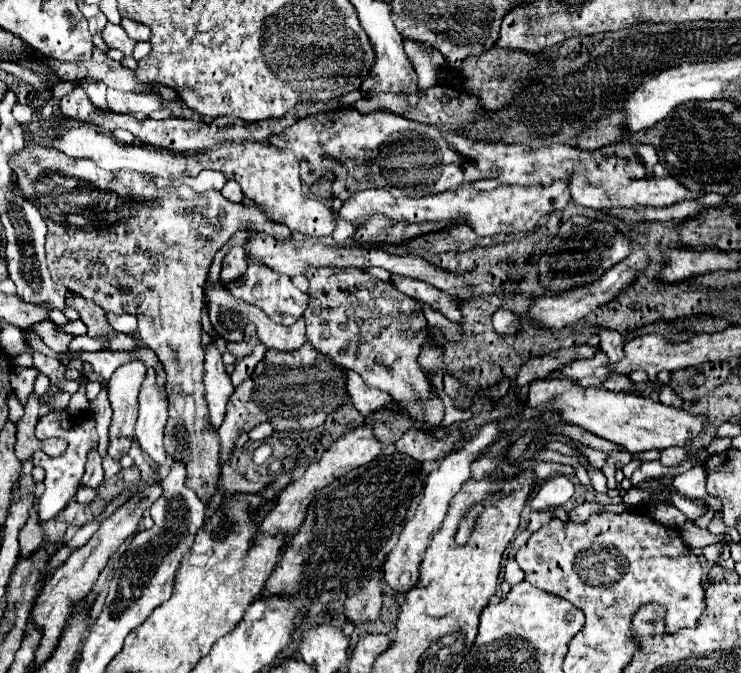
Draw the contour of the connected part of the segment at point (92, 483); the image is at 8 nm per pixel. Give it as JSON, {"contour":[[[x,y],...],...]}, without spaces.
{"contour":[[[91,448],[87,454],[87,466],[83,474],[83,484],[89,488],[97,488],[97,484],[103,480],[103,468],[101,468],[101,456],[97,448]]]}

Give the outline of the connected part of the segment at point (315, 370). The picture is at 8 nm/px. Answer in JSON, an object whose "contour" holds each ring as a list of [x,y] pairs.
{"contour":[[[309,342],[293,352],[267,350],[265,358],[257,364],[253,376],[235,388],[227,404],[227,416],[219,426],[221,460],[231,456],[233,444],[243,430],[251,430],[261,422],[269,422],[275,430],[311,430],[323,424],[323,420],[347,402],[343,392],[343,376],[335,372],[337,364],[325,360]]]}

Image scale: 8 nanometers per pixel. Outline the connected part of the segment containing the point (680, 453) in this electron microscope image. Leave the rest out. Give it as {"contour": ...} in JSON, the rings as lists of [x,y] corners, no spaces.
{"contour":[[[675,446],[675,448],[667,448],[661,452],[661,464],[665,466],[675,466],[675,464],[681,464],[683,460],[687,460],[687,448],[685,446]]]}

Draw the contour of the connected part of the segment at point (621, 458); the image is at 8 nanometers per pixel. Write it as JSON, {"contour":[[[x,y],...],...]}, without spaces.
{"contour":[[[623,450],[623,452],[619,452],[619,454],[607,458],[607,462],[605,462],[605,466],[603,466],[601,472],[607,476],[609,488],[613,488],[613,486],[617,484],[617,482],[615,482],[615,472],[617,472],[617,470],[623,470],[623,466],[627,466],[631,460],[633,460],[633,454],[627,452],[627,450]]]}

